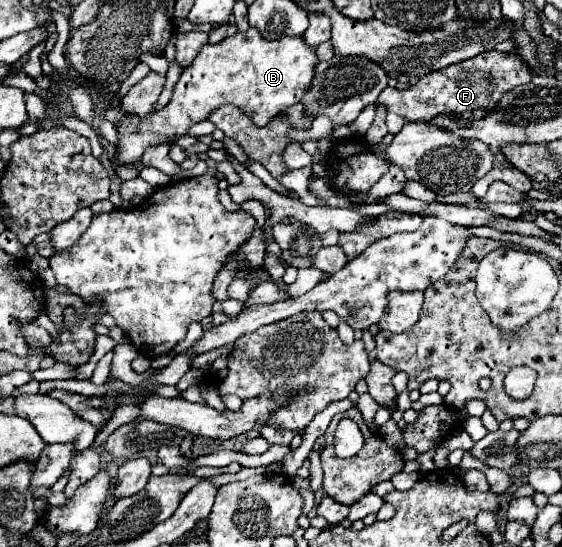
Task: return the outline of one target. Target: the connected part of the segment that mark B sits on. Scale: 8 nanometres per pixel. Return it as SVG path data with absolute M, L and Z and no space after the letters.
M250 27L246 33L236 33L232 37L226 37L218 45L204 45L196 55L194 65L182 71L180 81L174 87L174 95L164 109L160 109L158 113L148 113L144 119L132 117L132 115L126 115L122 119L122 123L118 125L118 151L116 151L118 161L124 165L134 165L136 161L140 161L142 153L148 147L170 143L172 135L186 135L186 131L194 123L208 119L208 113L212 113L212 109L218 109L220 105L226 105L226 103L232 103L244 109L244 113L248 113L258 127L264 127L272 117L282 113L286 107L302 101L304 93L312 87L316 65L318 65L316 47L306 45L304 37L282 37L282 39L268 41L254 27Z

